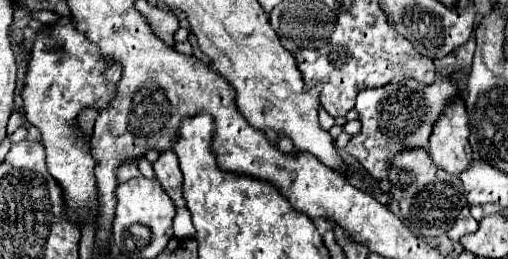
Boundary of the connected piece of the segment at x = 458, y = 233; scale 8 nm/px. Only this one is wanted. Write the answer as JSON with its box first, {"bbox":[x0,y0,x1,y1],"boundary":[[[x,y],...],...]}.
{"bbox":[450,205,478,241],"boundary":[[[466,205],[466,207],[462,209],[462,215],[458,217],[458,223],[454,225],[454,229],[450,229],[450,239],[452,239],[452,241],[460,241],[462,235],[474,233],[476,229],[478,229],[478,221],[470,215],[470,207]]]}

